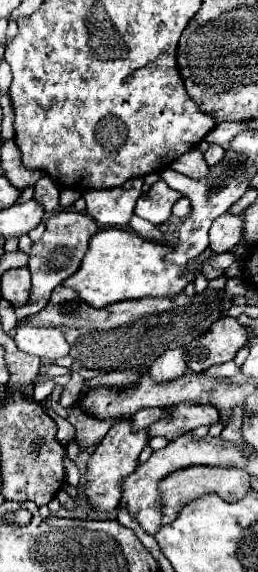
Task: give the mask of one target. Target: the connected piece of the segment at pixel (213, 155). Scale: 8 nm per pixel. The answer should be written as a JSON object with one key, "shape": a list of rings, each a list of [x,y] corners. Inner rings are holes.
{"shape":[[[203,141],[203,143],[199,143],[199,149],[203,151],[203,157],[205,157],[205,161],[207,161],[207,165],[209,165],[209,167],[211,167],[211,165],[217,165],[217,163],[221,161],[223,153],[225,153],[219,145],[207,145],[205,141]]]}

